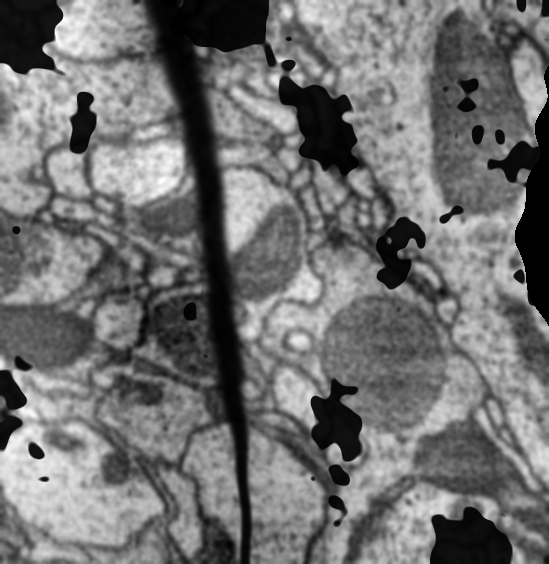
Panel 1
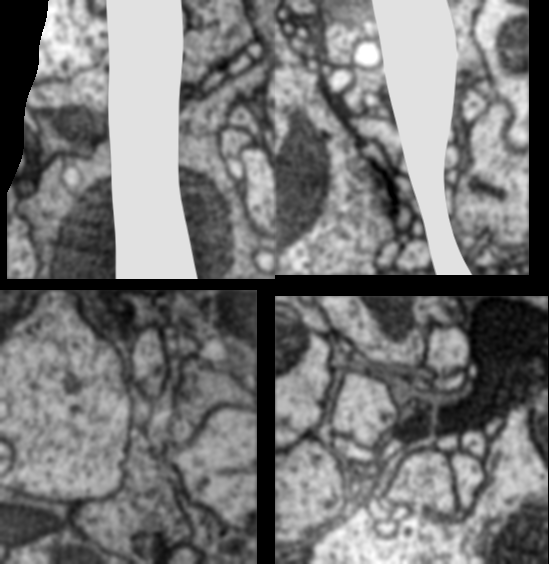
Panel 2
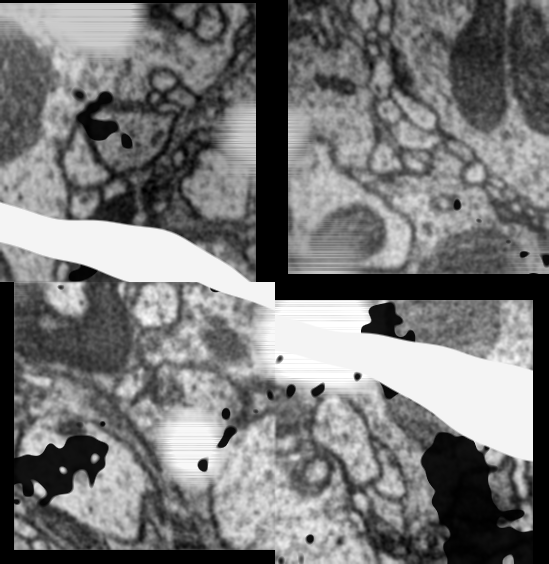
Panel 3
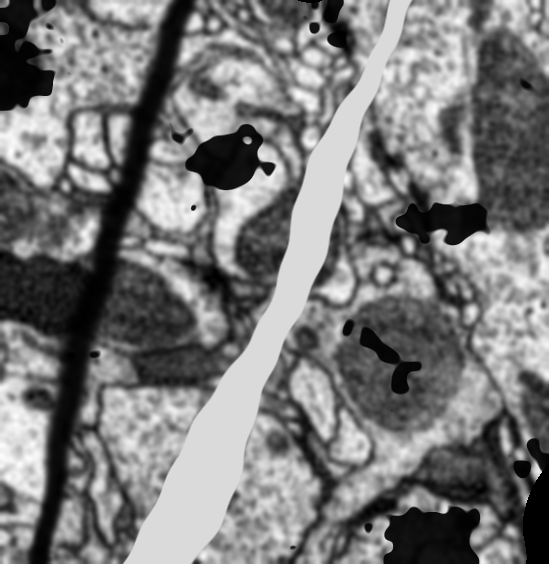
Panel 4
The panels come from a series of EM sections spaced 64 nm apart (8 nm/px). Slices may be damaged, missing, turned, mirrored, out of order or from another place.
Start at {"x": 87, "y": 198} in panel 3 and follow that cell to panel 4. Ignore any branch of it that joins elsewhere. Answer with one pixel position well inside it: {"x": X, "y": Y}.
{"x": 89, "y": 181}

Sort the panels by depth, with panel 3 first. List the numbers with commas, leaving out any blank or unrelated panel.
3, 2, 4, 1

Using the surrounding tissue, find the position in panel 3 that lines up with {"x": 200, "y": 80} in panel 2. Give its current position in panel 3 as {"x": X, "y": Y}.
{"x": 434, "y": 545}

